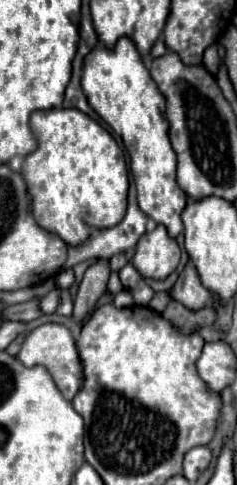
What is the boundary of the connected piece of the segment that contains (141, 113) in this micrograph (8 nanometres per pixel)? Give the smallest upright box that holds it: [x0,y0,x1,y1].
[81,37,187,239]

